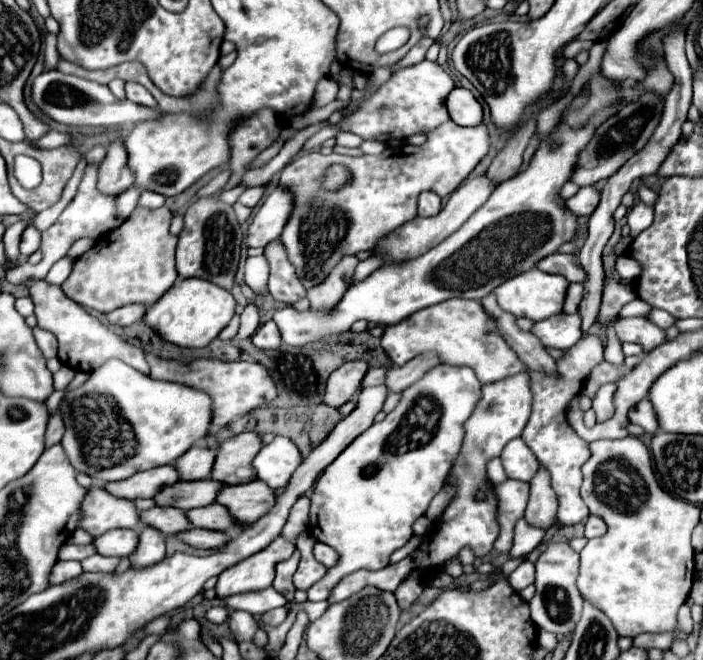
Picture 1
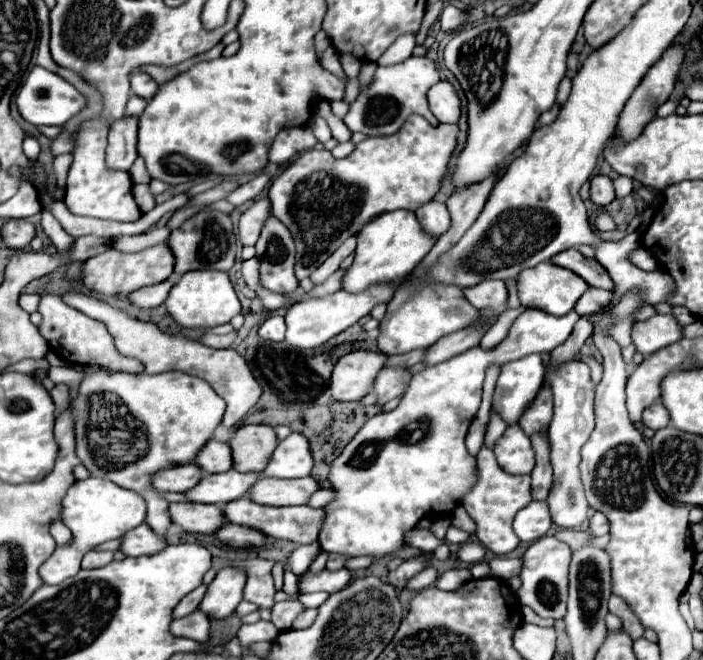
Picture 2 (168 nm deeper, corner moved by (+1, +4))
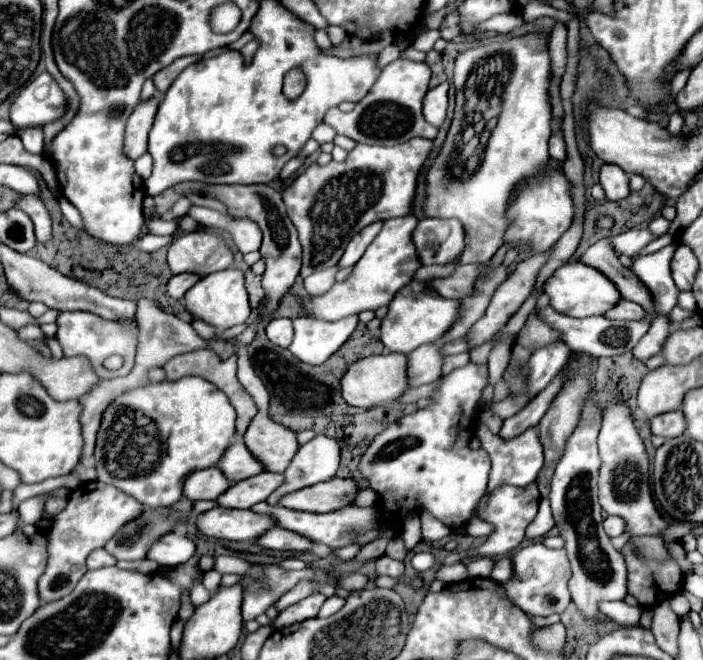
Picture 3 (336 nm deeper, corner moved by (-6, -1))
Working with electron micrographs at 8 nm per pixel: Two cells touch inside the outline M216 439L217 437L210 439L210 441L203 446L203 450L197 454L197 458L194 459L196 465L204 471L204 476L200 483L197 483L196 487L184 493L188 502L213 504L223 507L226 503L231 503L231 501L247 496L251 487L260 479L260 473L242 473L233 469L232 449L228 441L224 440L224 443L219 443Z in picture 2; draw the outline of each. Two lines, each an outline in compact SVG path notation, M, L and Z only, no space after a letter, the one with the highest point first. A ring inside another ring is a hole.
M217 437L210 439L194 459L204 474L225 473L233 469L232 449L228 441L224 440L224 443L219 443L216 439Z
M231 469L225 473L204 474L196 487L184 493L188 502L225 506L247 496L251 487L260 479L260 473L242 473Z

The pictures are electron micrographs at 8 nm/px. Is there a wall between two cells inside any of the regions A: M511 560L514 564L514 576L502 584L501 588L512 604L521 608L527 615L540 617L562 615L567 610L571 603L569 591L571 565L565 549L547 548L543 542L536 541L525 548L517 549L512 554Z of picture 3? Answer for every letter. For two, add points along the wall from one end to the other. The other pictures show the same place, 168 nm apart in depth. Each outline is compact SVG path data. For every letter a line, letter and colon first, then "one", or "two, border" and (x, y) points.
A: one

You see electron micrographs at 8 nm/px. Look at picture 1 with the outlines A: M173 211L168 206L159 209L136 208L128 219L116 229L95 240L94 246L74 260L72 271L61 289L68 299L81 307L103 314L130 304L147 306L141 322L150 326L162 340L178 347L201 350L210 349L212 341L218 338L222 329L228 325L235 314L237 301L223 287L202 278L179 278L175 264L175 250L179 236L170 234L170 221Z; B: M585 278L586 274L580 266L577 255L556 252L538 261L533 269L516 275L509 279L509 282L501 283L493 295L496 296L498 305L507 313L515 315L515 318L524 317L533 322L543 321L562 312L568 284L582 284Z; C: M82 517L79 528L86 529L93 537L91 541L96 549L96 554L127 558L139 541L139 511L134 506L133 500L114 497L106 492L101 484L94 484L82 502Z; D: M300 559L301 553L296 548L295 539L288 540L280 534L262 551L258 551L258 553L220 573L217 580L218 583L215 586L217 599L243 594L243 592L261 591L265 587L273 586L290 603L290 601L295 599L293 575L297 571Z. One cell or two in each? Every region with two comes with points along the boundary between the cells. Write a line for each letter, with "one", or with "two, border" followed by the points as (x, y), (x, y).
A: two, border (178, 277), (156, 300), (147, 306)
B: two, border (536, 267), (543, 272), (561, 274), (569, 282)
C: two, border (137, 529), (114, 527), (93, 538)
D: two, border (297, 548), (275, 568), (272, 585)

